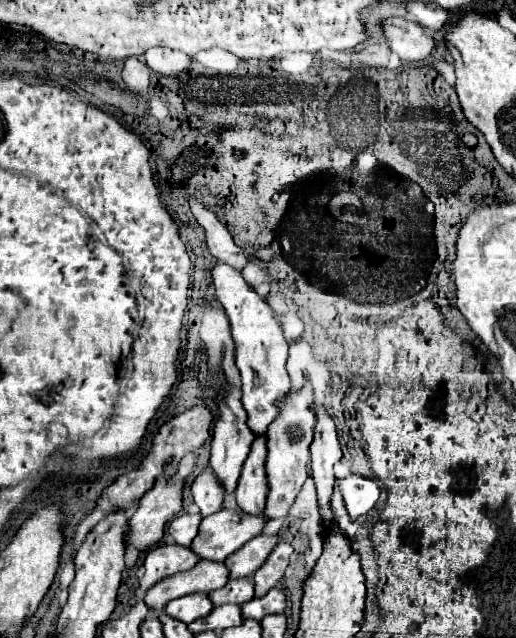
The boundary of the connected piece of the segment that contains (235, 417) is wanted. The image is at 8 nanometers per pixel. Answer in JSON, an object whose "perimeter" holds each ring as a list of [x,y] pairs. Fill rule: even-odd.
{"perimeter":[[[226,382],[226,392],[222,396],[222,402],[218,406],[218,420],[214,424],[214,434],[212,434],[212,458],[210,458],[210,466],[214,470],[214,474],[220,478],[220,482],[226,488],[226,494],[230,494],[236,488],[238,476],[240,476],[240,468],[248,456],[250,444],[254,442],[254,432],[248,428],[248,414],[240,402],[242,398],[242,390],[234,388]]]}

